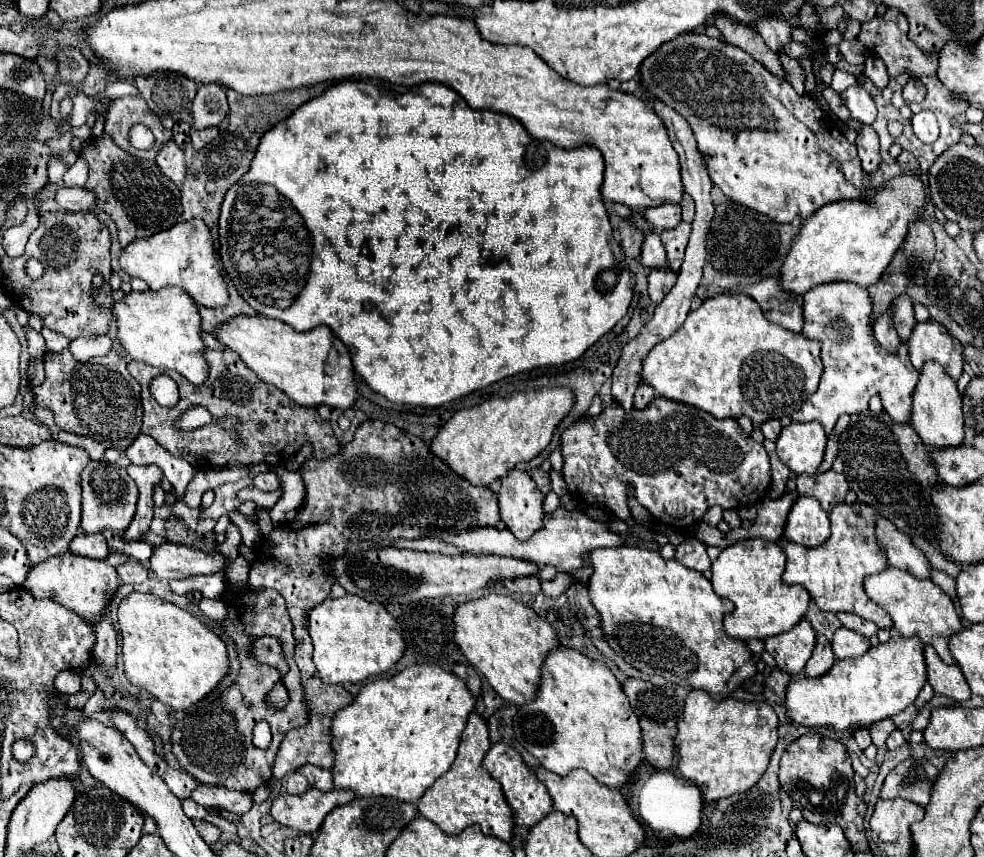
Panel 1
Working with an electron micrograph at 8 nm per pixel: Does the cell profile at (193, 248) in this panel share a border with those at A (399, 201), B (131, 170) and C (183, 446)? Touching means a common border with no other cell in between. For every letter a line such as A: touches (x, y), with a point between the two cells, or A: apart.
A: touches (218, 260)
B: touches (152, 233)
C: apart

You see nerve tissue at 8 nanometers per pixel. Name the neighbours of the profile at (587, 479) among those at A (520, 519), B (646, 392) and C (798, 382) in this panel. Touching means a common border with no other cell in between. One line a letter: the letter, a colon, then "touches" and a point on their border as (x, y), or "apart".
A: apart
B: touches (646, 405)
C: touches (695, 407)

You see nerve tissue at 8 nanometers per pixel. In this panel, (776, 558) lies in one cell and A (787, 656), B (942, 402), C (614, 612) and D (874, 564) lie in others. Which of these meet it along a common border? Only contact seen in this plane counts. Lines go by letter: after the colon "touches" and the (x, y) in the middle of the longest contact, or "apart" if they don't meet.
A: touches (784, 631)
B: apart
C: touches (726, 613)
D: touches (784, 571)

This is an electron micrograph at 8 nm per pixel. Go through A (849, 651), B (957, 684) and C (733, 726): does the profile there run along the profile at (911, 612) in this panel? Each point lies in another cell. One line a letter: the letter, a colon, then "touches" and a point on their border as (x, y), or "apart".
A: apart
B: touches (938, 654)
C: apart

